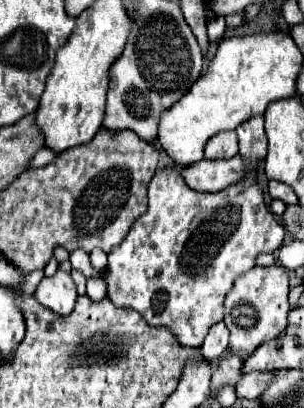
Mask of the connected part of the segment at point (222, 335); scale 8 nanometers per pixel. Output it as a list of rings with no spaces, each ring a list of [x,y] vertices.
[[[221,321],[221,323],[215,323],[211,329],[209,329],[209,333],[207,333],[207,337],[205,337],[205,341],[203,341],[203,351],[205,351],[205,359],[215,359],[215,357],[219,357],[223,351],[225,351],[225,347],[229,345],[229,329],[227,329],[227,325]]]

